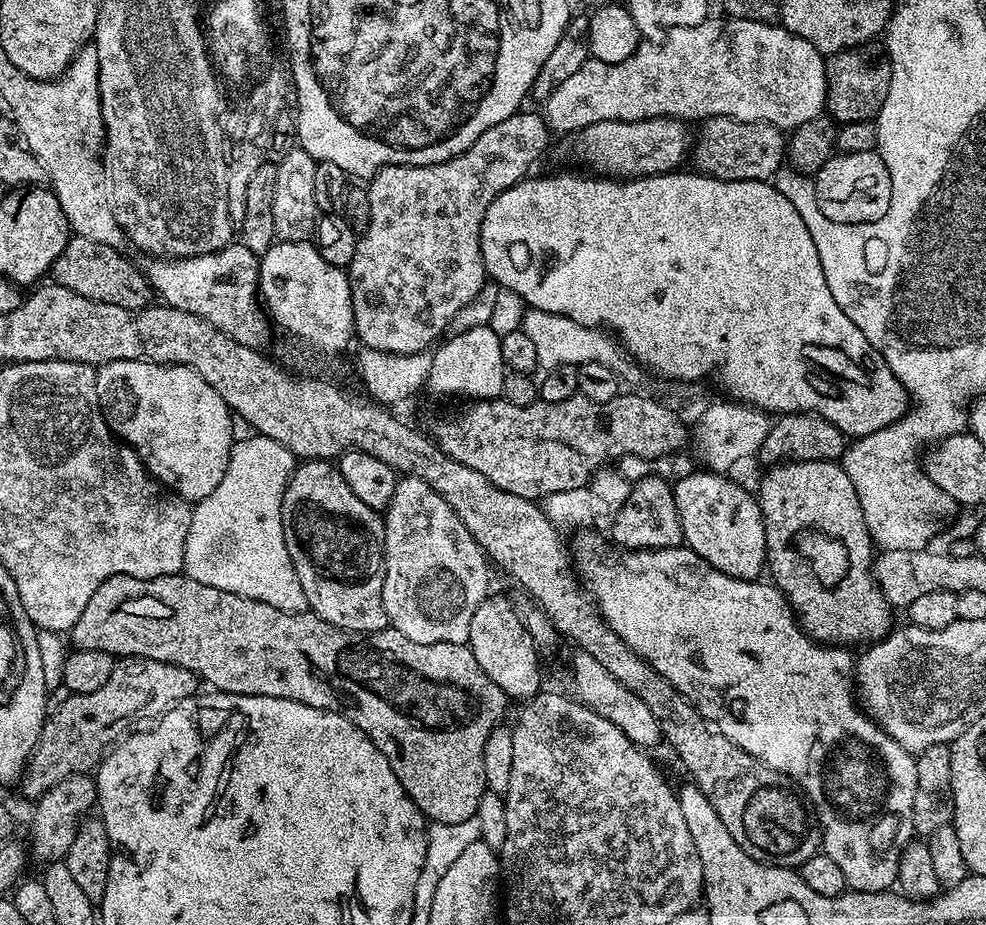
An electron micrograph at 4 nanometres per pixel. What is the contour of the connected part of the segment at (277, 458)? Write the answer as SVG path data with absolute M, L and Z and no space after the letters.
M259 434L248 435L252 436L245 440L237 439L233 443L226 474L222 474L222 482L218 482L213 492L193 507L190 534L186 534L184 572L206 586L266 602L266 606L278 606L278 610L307 612L309 607L306 593L302 590L302 582L298 582L294 562L286 550L282 526L284 491L288 489L288 480L297 467L298 460L290 449L274 438Z

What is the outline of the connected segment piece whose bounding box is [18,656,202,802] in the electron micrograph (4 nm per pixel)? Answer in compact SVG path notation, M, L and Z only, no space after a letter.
M125 656L117 659L114 674L110 674L110 679L99 690L94 690L90 694L65 695L63 697L65 700L53 712L51 709L50 715L42 726L32 756L28 759L28 765L24 768L24 774L18 781L18 788L29 796L29 801L34 802L39 796L46 794L46 790L50 790L54 782L62 782L62 778L91 773L103 760L104 753L121 738L129 735L139 725L136 724L139 720L155 721L163 716L173 704L182 702L188 696L197 695L201 688L200 677L178 664L158 662L154 658L145 656Z

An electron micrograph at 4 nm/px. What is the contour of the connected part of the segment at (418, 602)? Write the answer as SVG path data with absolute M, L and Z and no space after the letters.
M401 475L396 482L394 498L389 502L384 517L384 585L382 602L389 625L397 628L414 642L433 644L450 642L467 644L470 618L474 610L490 595L488 568L490 561L480 544L471 536L462 518L422 478Z

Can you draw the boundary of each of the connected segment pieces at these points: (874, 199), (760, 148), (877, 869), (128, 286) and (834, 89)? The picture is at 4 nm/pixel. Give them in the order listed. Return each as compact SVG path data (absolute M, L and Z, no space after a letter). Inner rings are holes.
M875 151L834 154L814 173L814 183L818 194L818 206L822 206L822 214L826 214L830 222L869 224L882 218L882 214L890 210L890 174L882 158Z
M729 116L711 117L695 129L690 160L695 171L719 180L746 182L771 181L786 160L785 133L772 124L758 121L736 121Z
M580 530L575 535L577 536L570 540L570 555L574 561L574 571L584 591L588 593L600 611L600 616L610 626L610 630L614 630L614 634L618 634L618 638L622 638L622 642L626 642L626 646L634 650L634 654L650 662L650 666L654 666L654 670L658 670L658 674L662 674L662 678L666 678L670 686L674 686L683 694L713 728L718 729L726 738L730 738L730 742L746 750L746 754L758 758L766 766L773 768L775 772L783 774L807 797L811 811L814 813L814 819L822 833L822 850L830 858L834 858L838 866L842 866L842 874L846 874L849 889L858 892L889 891L896 884L896 865L892 862L880 864L880 855L895 842L900 827L906 824L912 815L914 790L917 789L918 780L916 756L907 752L898 742L894 742L894 738L890 738L876 723L869 720L868 713L860 707L854 695L852 677L854 656L848 653L851 651L844 646L817 643L809 637L801 628L786 596L772 582L760 584L759 579L739 580L722 574L716 568L706 567L702 557L692 548L681 546L679 548L625 550L607 539L604 541L605 537L596 530Z
M73 235L53 262L50 276L58 286L66 286L66 290L74 290L74 294L82 294L82 298L90 298L94 302L123 308L147 308L150 304L149 282L143 271L135 268L124 254L121 249Z
M876 42L847 48L825 59L826 86L828 87L827 115L841 125L871 121L882 110L886 94L890 94L890 62Z

